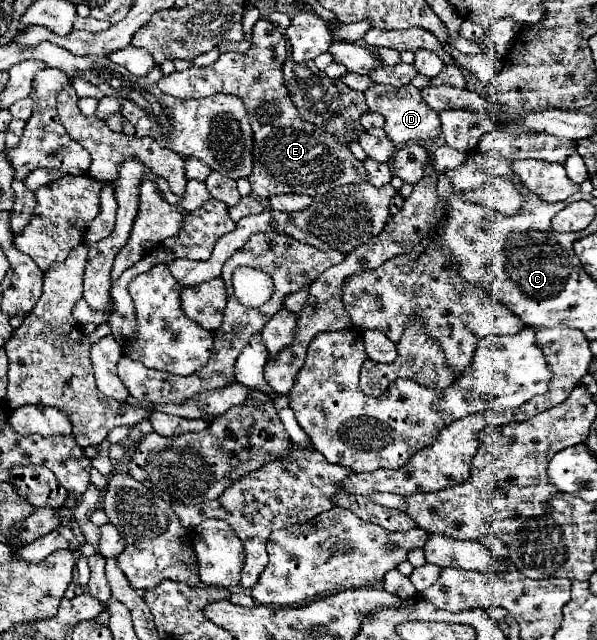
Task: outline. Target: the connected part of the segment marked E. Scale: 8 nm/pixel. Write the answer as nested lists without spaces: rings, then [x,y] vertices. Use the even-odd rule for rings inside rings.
[[[260,18],[252,28],[252,48],[248,52],[226,52],[212,66],[192,66],[184,72],[164,74],[158,86],[170,96],[186,100],[212,94],[234,94],[242,98],[254,130],[254,172],[248,180],[252,194],[258,198],[276,194],[306,194],[314,198],[344,184],[368,182],[364,164],[354,158],[346,144],[300,118],[282,78],[284,58],[286,40],[282,32],[272,22]]]

